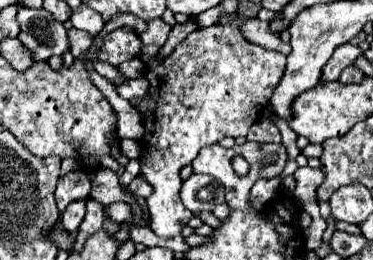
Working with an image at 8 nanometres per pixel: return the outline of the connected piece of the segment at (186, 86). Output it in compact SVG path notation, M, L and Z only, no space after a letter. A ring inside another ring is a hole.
M161 18L149 20L147 30L137 34L141 40L141 56L139 60L145 64L143 76L149 82L149 90L145 98L133 98L129 100L131 106L141 112L145 134L139 140L141 144L141 176L153 186L153 194L147 198L147 208L151 216L151 230L161 238L173 238L179 236L183 226L191 220L191 212L181 204L179 190L181 190L181 168L191 164L199 150L207 144L219 142L225 136L237 138L247 136L249 128L259 120L259 106L269 104L269 96L273 94L273 88L279 84L281 76L285 74L287 58L279 52L265 50L257 44L251 44L241 34L241 20L235 18L229 24L215 24L209 28L197 28L191 32L173 52L159 60L159 50L165 46L169 34L169 24L165 24Z

